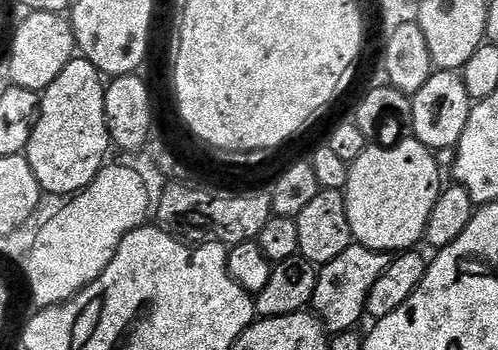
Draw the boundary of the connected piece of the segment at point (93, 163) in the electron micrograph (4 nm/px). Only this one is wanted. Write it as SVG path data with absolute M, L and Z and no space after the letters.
M74 56L55 76L55 80L40 95L39 113L33 123L33 131L23 151L25 158L31 164L31 172L35 172L35 180L39 180L42 191L49 194L65 194L72 196L86 190L95 180L95 176L106 165L105 158L111 151L111 139L109 137L109 125L105 115L105 87L106 79L101 71L95 68L85 58Z

